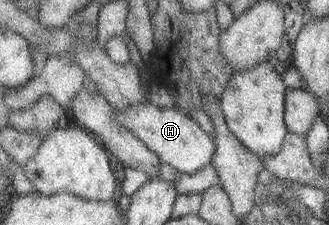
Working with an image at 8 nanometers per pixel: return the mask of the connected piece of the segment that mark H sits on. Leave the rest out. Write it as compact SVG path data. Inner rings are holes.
M148 101L141 105L118 110L115 120L125 124L136 137L158 153L161 161L172 165L181 173L194 174L207 167L213 161L213 155L217 151L217 143L213 135L203 131L199 123L195 123L191 117L187 117L185 113L174 108L161 109Z

